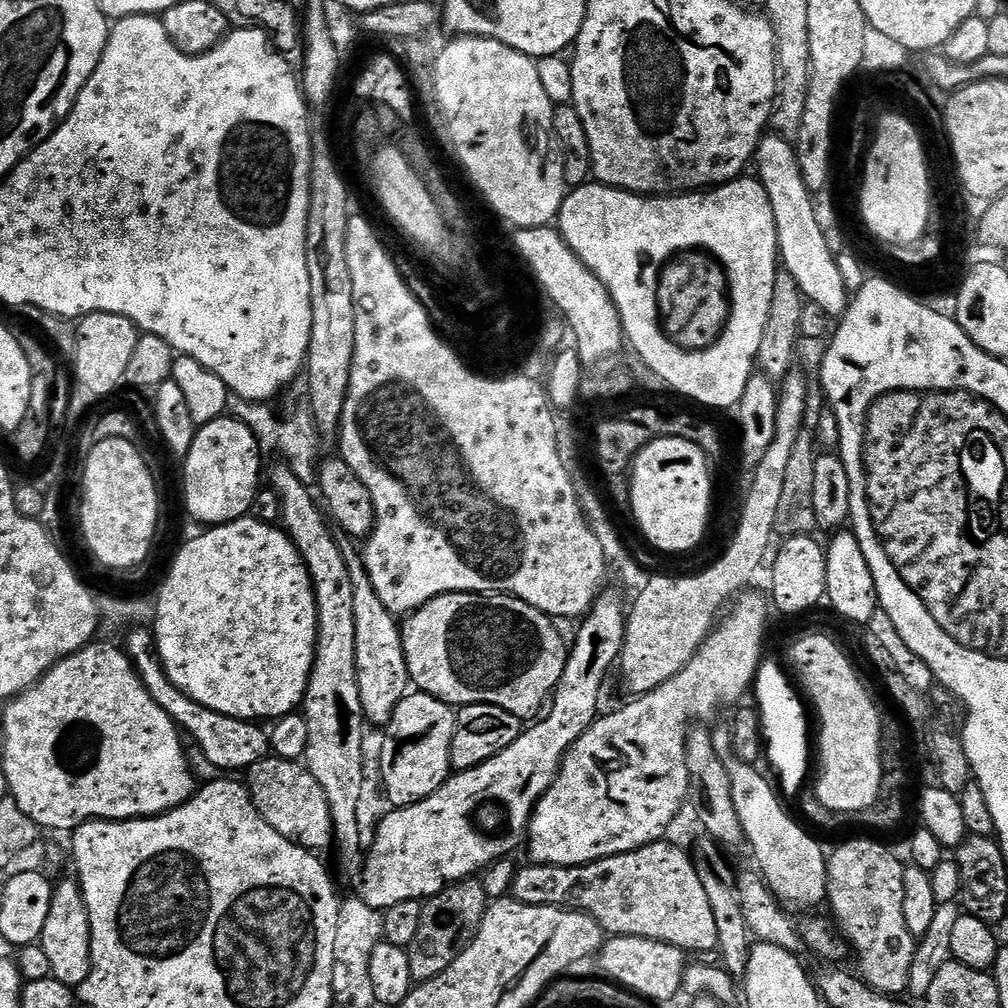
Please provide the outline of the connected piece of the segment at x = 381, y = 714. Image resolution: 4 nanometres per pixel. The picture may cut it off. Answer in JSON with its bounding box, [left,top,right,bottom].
[332,527,410,726]

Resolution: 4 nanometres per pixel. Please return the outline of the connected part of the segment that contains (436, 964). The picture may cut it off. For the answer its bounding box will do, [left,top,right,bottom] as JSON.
[407,878,489,984]

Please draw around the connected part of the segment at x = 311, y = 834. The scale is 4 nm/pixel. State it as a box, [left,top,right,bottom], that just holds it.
[246,754,333,850]

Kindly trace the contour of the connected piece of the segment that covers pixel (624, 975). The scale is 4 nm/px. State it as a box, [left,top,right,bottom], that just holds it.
[596,936,687,1002]

